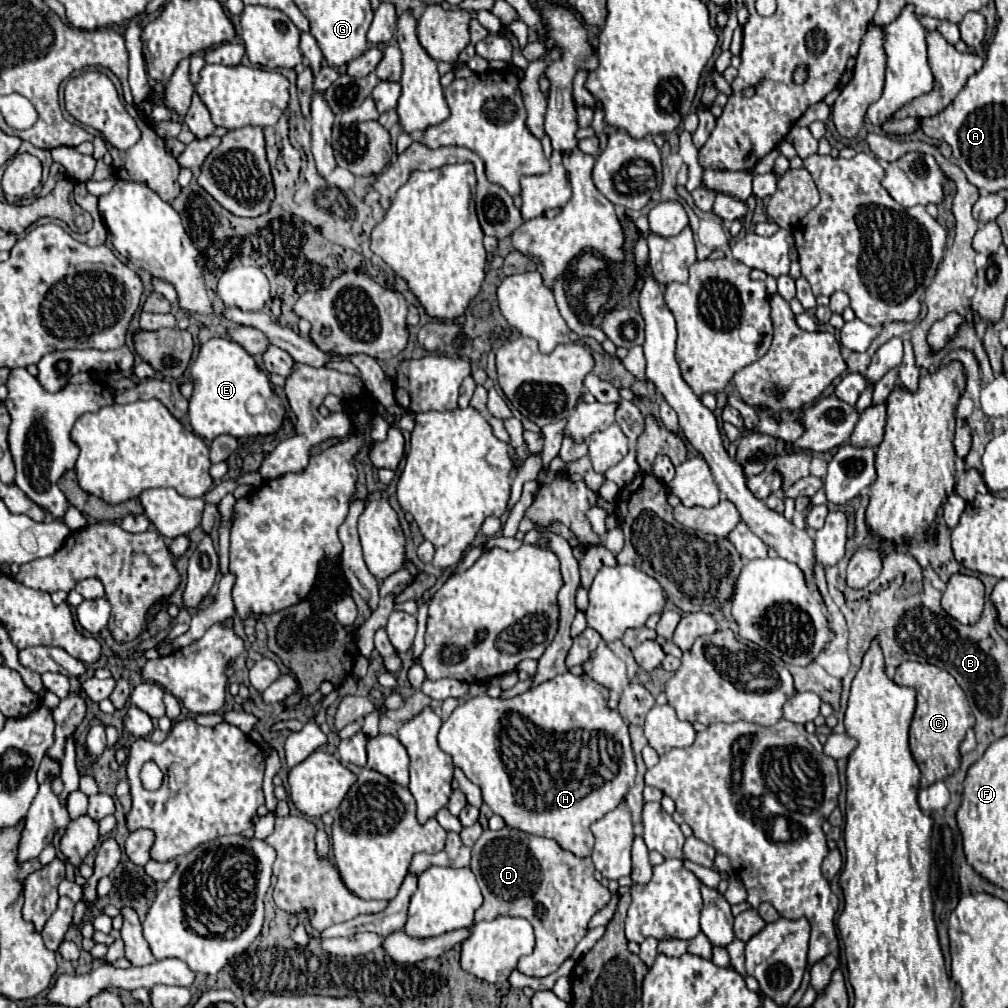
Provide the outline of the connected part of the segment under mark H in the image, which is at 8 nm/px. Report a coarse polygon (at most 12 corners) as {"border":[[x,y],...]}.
{"border":[[608,689],[466,699],[438,745],[508,827],[592,853],[636,777]]}

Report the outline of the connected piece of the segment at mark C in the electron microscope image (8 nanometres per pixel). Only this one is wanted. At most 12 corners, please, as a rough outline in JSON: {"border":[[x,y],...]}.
{"border":[[906,661],[898,685],[916,689],[910,749],[920,787],[960,767],[974,725],[956,679]]}

